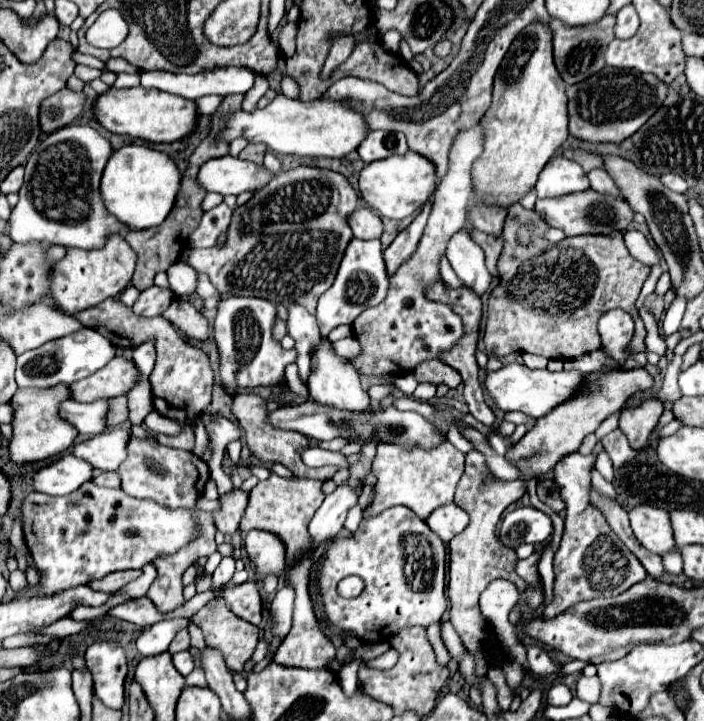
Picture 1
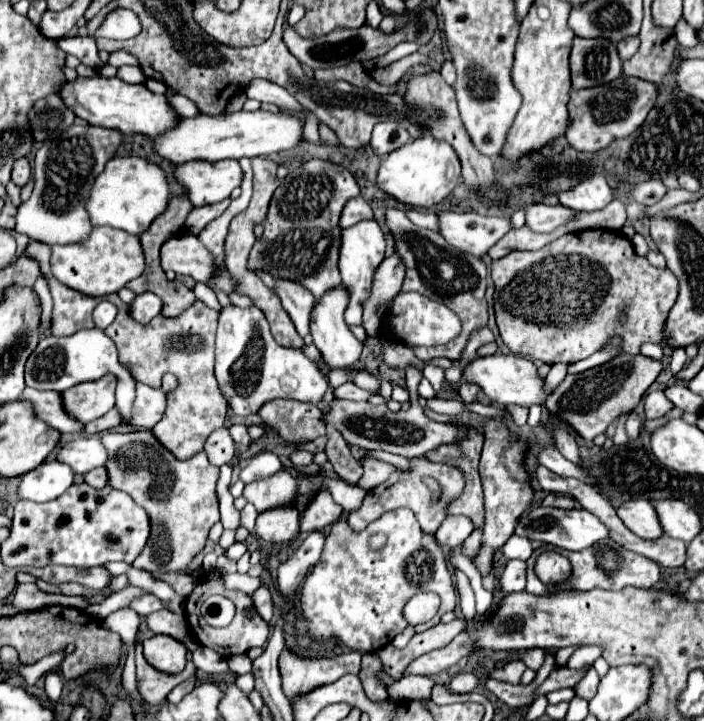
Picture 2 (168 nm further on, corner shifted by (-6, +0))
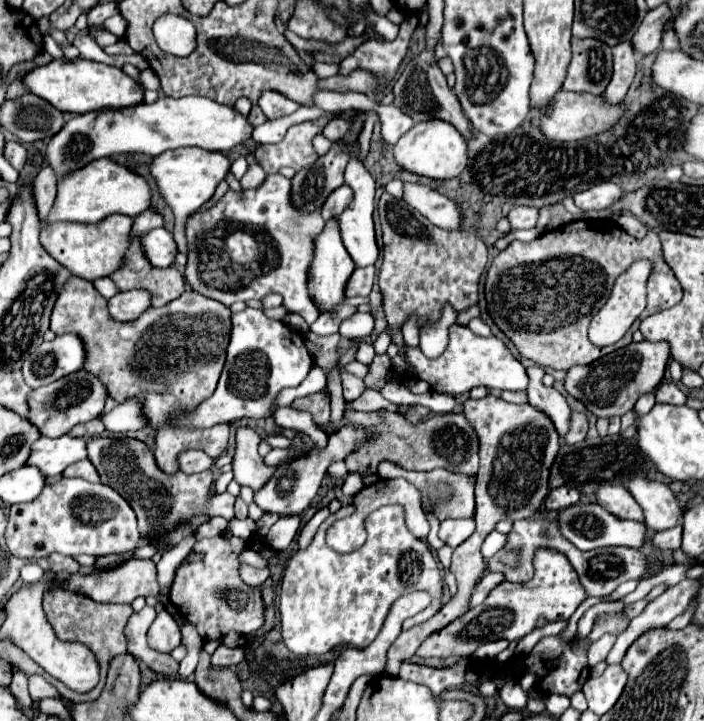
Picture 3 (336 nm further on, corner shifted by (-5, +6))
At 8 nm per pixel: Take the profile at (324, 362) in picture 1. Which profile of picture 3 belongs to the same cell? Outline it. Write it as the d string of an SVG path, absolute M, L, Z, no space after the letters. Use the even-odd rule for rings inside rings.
M328 219L322 233L314 239L314 259L310 265L310 279L308 279L310 295L322 313L338 307L344 301L344 289L346 289L346 283L348 283L354 267L356 265L350 259L350 255L344 251L344 245L340 239L338 219Z

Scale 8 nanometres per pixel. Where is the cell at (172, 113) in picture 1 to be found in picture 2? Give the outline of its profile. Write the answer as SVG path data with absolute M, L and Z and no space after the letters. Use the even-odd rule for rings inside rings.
M77 77L77 81L65 83L59 89L59 95L63 97L65 105L77 117L85 119L89 125L97 125L97 127L105 127L105 129L117 129L123 135L157 137L159 133L173 129L175 119L179 117L165 95L151 93L145 85L123 83L117 77L113 77L113 79L103 79L103 77L83 79L83 77Z

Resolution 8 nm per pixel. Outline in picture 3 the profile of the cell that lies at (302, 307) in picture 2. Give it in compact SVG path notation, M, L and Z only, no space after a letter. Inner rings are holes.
M268 175L256 189L244 189L242 193L228 189L214 207L188 215L188 263L184 277L192 291L228 307L236 301L280 293L284 307L298 313L308 325L318 319L320 311L310 299L306 281L312 261L312 235L322 231L324 219L320 211L308 213L294 207L290 187L290 179Z

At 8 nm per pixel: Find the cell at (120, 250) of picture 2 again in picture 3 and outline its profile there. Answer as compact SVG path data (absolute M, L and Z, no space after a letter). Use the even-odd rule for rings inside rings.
M110 215L102 219L102 223L48 223L42 233L40 241L44 249L54 255L58 263L62 263L66 269L72 271L72 275L78 275L82 279L94 281L98 277L106 277L114 273L124 259L124 251L128 249L130 241L130 229L132 229L132 219L126 215Z

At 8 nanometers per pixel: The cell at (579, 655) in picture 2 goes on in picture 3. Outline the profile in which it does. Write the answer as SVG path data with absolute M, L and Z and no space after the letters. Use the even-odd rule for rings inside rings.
M604 633L596 643L592 643L592 647L588 651L588 663L590 663L590 667L594 667L596 663L600 663L600 661L606 659L606 655L610 653L614 641L616 641L616 635Z

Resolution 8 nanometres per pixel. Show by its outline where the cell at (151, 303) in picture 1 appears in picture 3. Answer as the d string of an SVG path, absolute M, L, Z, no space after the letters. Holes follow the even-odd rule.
M124 291L116 293L112 299L108 299L108 311L110 317L116 321L134 321L150 307L150 293L148 291Z

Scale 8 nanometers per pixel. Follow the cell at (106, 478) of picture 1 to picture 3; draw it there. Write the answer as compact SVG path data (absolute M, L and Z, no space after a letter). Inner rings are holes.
M82 459L82 461L66 467L66 471L62 473L62 477L82 477L82 479L92 481L92 483L98 483L100 481L98 473L94 471L94 465L88 459Z

